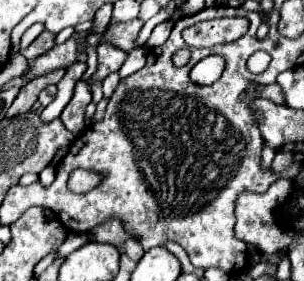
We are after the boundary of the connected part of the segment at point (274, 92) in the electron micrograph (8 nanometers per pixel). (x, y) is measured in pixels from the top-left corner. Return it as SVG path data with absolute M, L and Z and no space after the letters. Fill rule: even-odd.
M275 83L275 85L269 85L269 87L265 87L265 89L261 87L259 91L263 93L261 97L265 97L265 99L271 99L273 103L281 103L281 105L285 103L285 97L283 97L283 91L281 91L281 87L279 87L277 83Z

